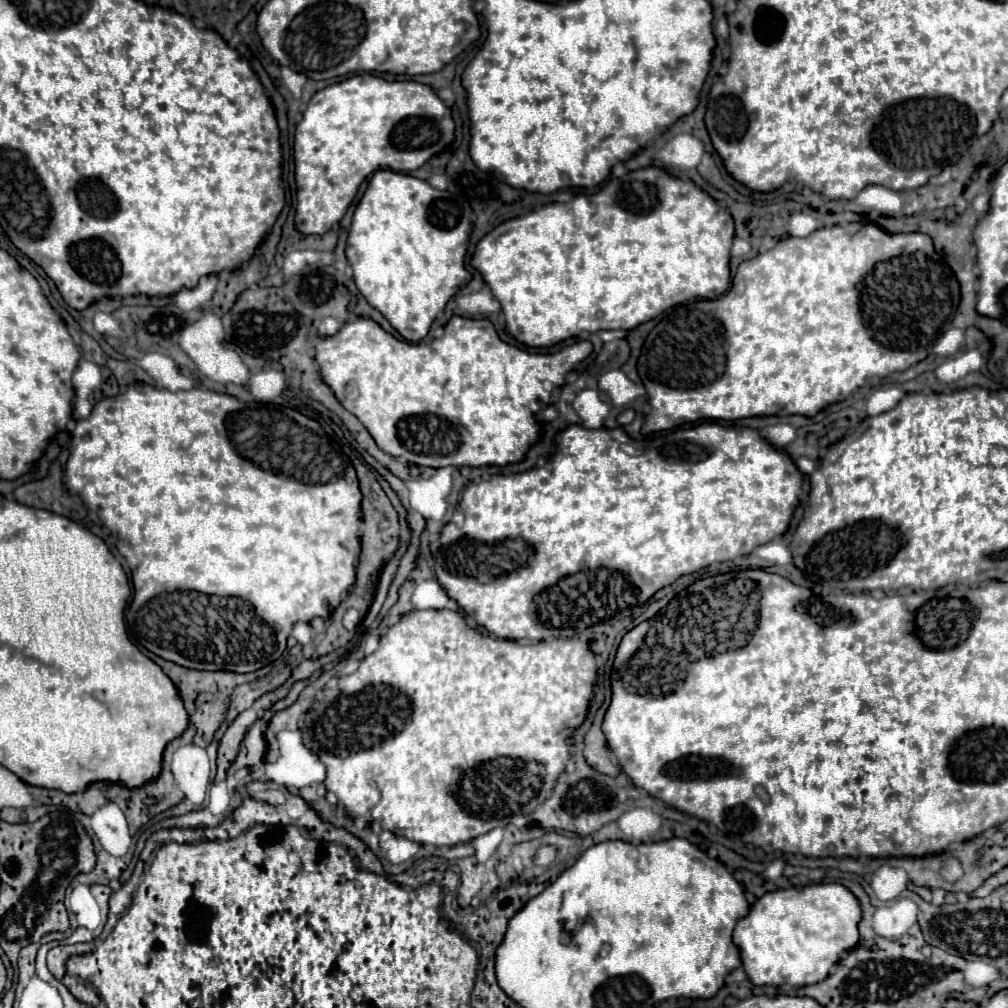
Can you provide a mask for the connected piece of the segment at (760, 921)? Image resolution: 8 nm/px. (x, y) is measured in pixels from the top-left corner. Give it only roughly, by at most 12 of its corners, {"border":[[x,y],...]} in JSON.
{"border":[[843,884],[761,896],[733,932],[755,986],[809,986],[859,942]]}

